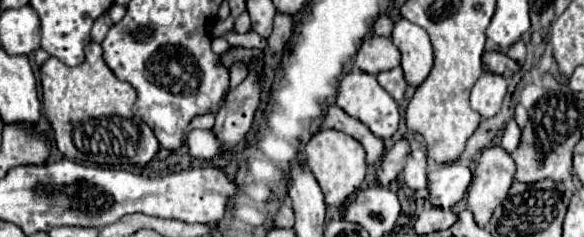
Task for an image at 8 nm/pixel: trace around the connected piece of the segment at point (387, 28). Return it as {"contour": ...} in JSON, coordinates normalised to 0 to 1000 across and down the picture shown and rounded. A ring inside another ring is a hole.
{"contour":[[[651,68],[644,93],[640,93],[640,143],[647,143],[647,152],[661,152],[661,160],[668,160],[668,143],[671,143],[671,118],[675,118],[675,93],[668,84],[668,68]]]}

